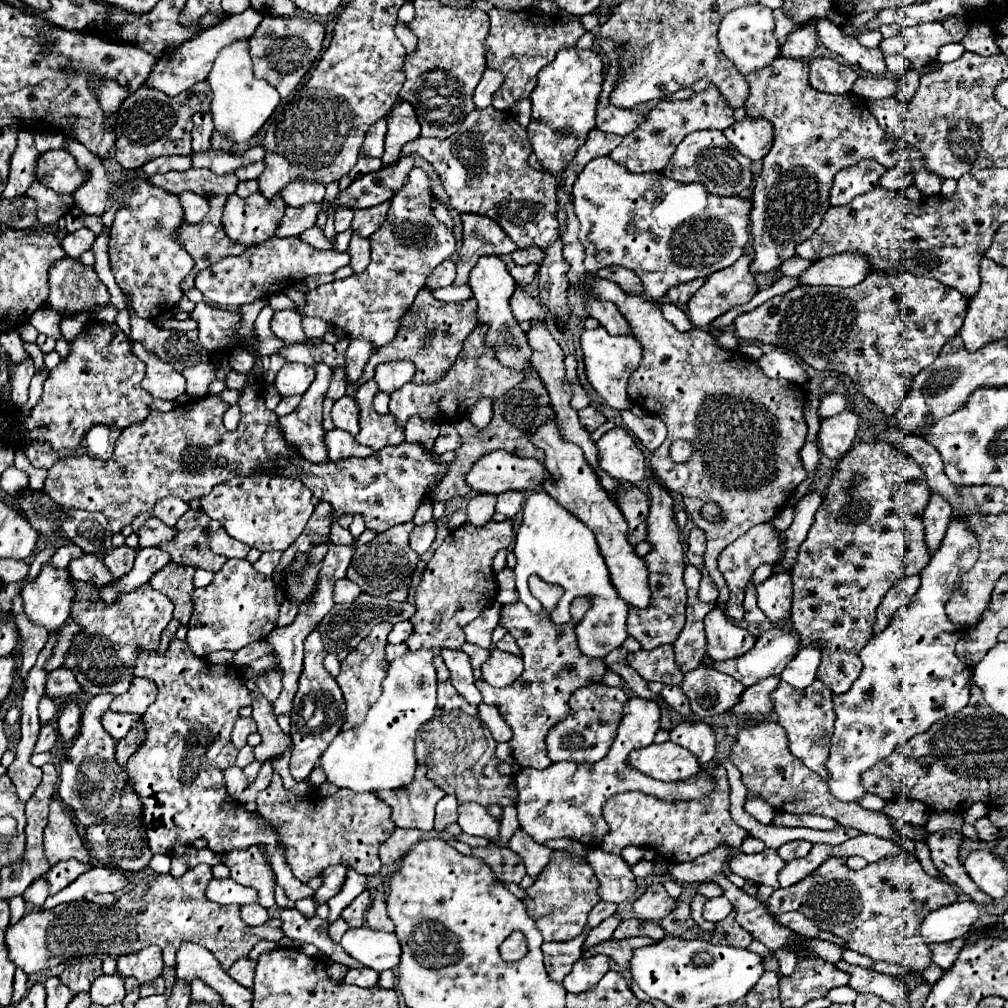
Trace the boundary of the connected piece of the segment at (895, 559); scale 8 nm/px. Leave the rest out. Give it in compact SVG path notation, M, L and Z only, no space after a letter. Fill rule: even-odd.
M860 442L852 446L834 468L826 498L816 512L808 538L798 550L798 562L792 568L792 626L800 636L800 648L820 644L822 662L818 666L816 678L834 694L848 692L854 680L860 676L862 662L858 652L872 636L876 608L880 606L880 600L886 596L888 588L892 588L900 576L920 574L920 570L930 562L922 526L922 514L928 500L928 482L924 480L920 466L912 458L896 452L896 448L888 442ZM854 476L862 476L862 480L852 484Z

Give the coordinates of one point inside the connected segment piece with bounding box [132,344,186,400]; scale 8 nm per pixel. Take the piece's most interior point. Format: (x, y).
(162, 381)

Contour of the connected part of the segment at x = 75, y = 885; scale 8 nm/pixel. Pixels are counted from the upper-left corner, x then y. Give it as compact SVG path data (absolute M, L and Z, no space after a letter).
M94 866L84 876L76 878L62 892L48 896L42 908L54 908L58 904L82 900L86 892L112 892L114 894L114 892L126 888L126 884L128 884L128 878L126 878L124 870L110 868L110 866Z

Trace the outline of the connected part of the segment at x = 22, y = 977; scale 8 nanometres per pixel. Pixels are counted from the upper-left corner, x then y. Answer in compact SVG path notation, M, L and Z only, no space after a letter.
M18 968L16 970L16 978L14 978L14 998L12 998L12 1002L18 1002L24 994L26 994L26 974Z

